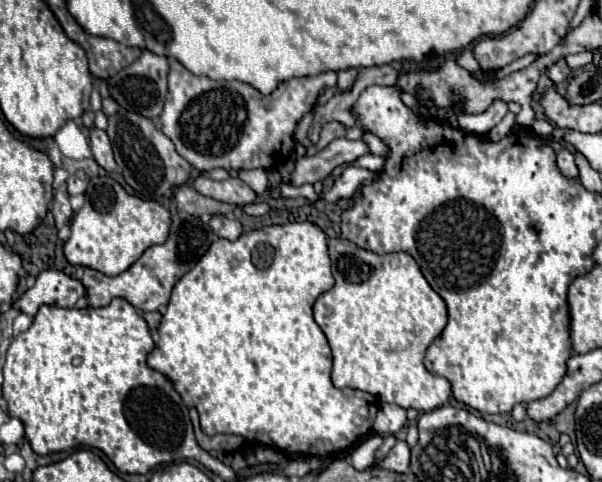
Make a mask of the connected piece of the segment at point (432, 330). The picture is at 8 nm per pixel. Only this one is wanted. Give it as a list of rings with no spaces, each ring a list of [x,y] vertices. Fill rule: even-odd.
[[[328,239],[328,249],[330,249],[330,259],[332,259],[332,275],[336,279],[334,287],[326,293],[322,293],[316,303],[314,303],[314,319],[316,323],[320,325],[320,329],[324,331],[324,335],[328,337],[328,343],[332,347],[332,357],[334,357],[334,367],[332,367],[332,383],[336,387],[352,387],[352,389],[360,389],[360,391],[366,391],[370,395],[376,395],[380,397],[380,401],[384,403],[396,403],[404,409],[418,409],[418,411],[432,411],[440,405],[446,405],[450,401],[450,395],[452,395],[452,389],[450,389],[450,381],[444,379],[444,377],[436,377],[432,375],[430,371],[426,371],[424,367],[424,353],[428,349],[428,345],[442,333],[442,329],[446,327],[448,323],[448,317],[446,317],[446,303],[444,299],[428,285],[428,281],[424,279],[418,263],[404,251],[398,251],[398,253],[386,253],[386,255],[376,255],[372,251],[366,251],[366,249],[360,249],[356,247],[354,243],[346,241],[346,239]]]

